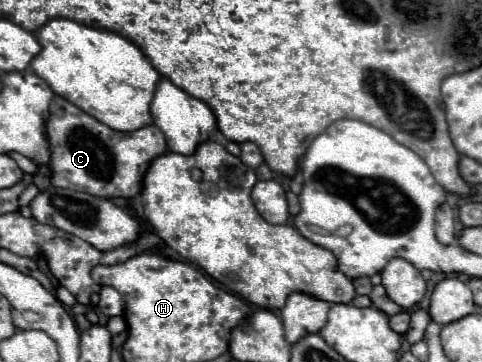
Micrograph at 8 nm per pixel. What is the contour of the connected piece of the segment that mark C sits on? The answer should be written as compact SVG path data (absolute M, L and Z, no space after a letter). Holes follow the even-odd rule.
M54 96L52 100L46 134L50 144L48 166L52 170L52 186L80 190L102 198L134 198L140 192L140 180L150 160L166 152L164 134L154 124L134 132L116 132L62 96ZM56 108L64 108L66 114L56 116Z

